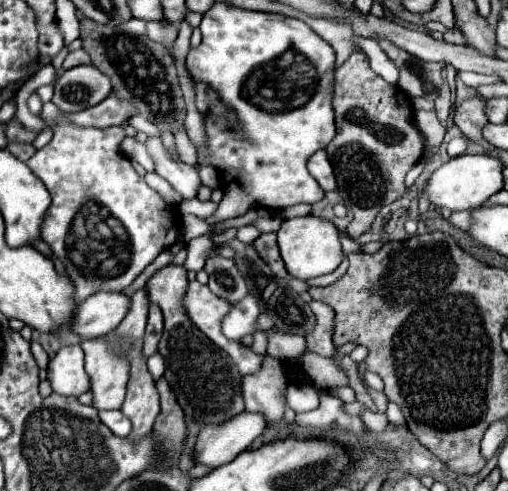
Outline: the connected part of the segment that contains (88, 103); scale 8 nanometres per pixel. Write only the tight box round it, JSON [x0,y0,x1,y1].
[52,65,112,113]

